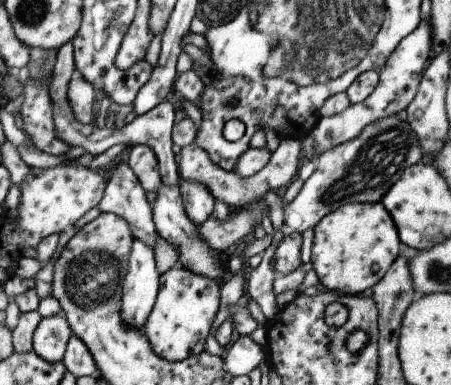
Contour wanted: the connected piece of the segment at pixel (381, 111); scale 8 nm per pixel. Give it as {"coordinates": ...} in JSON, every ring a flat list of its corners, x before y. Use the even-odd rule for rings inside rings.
{"coordinates":[[423,19,417,25,417,28,399,43,387,62,377,69,379,73,378,83,375,85,373,92,363,102,350,104,343,112,332,117,321,116,312,132,316,140,316,149,320,154,344,142,353,140,360,135,360,132,368,124,393,115,402,116,416,95,423,71,432,57,431,45,432,28,429,19]]}

